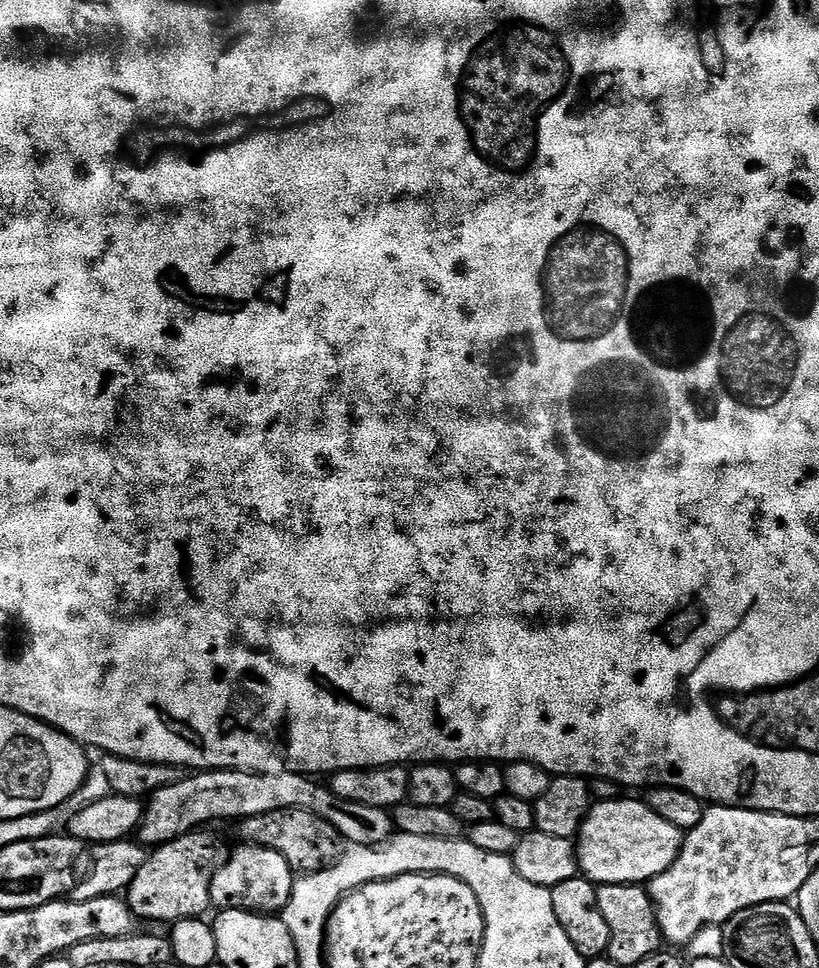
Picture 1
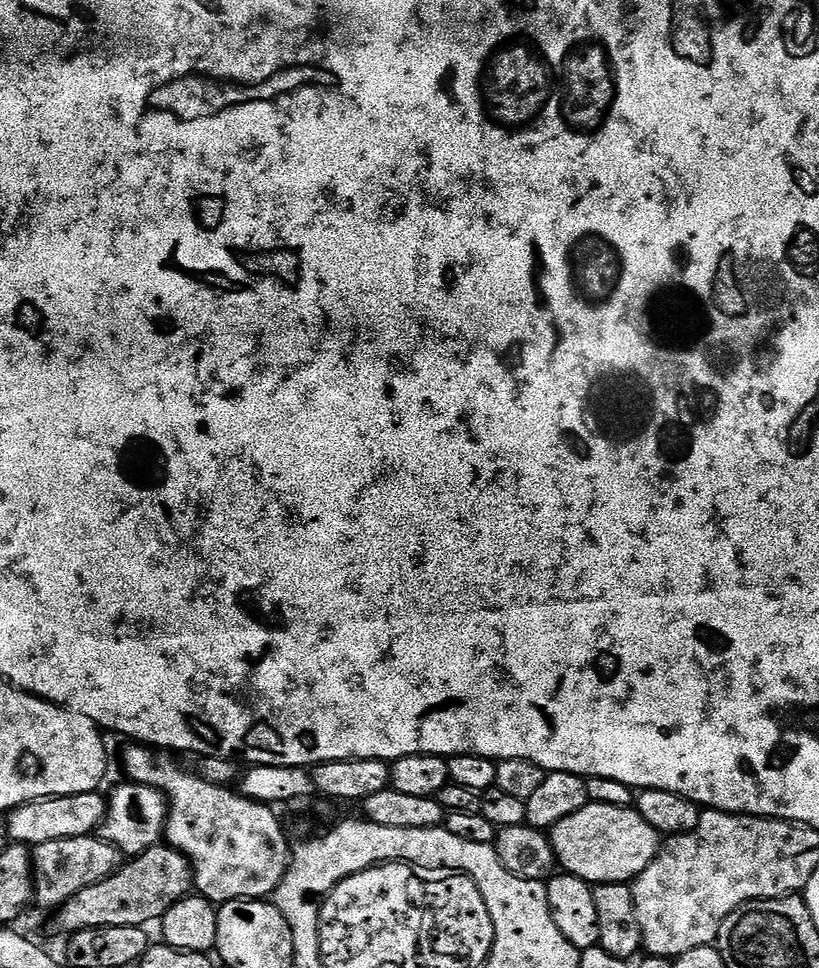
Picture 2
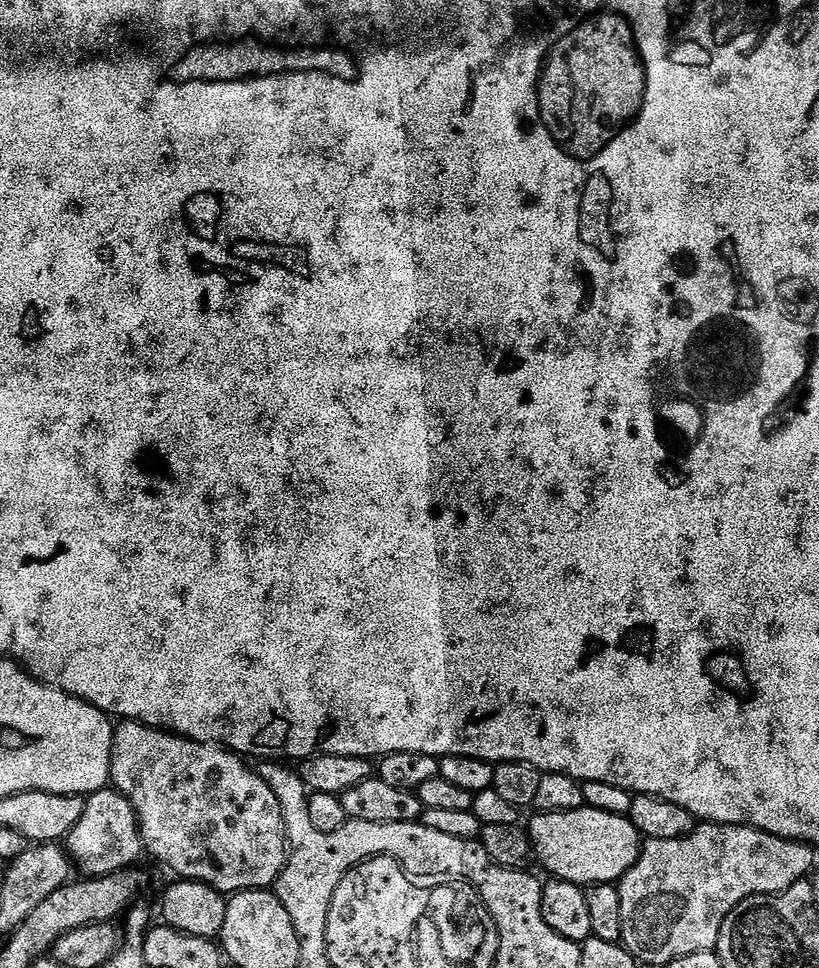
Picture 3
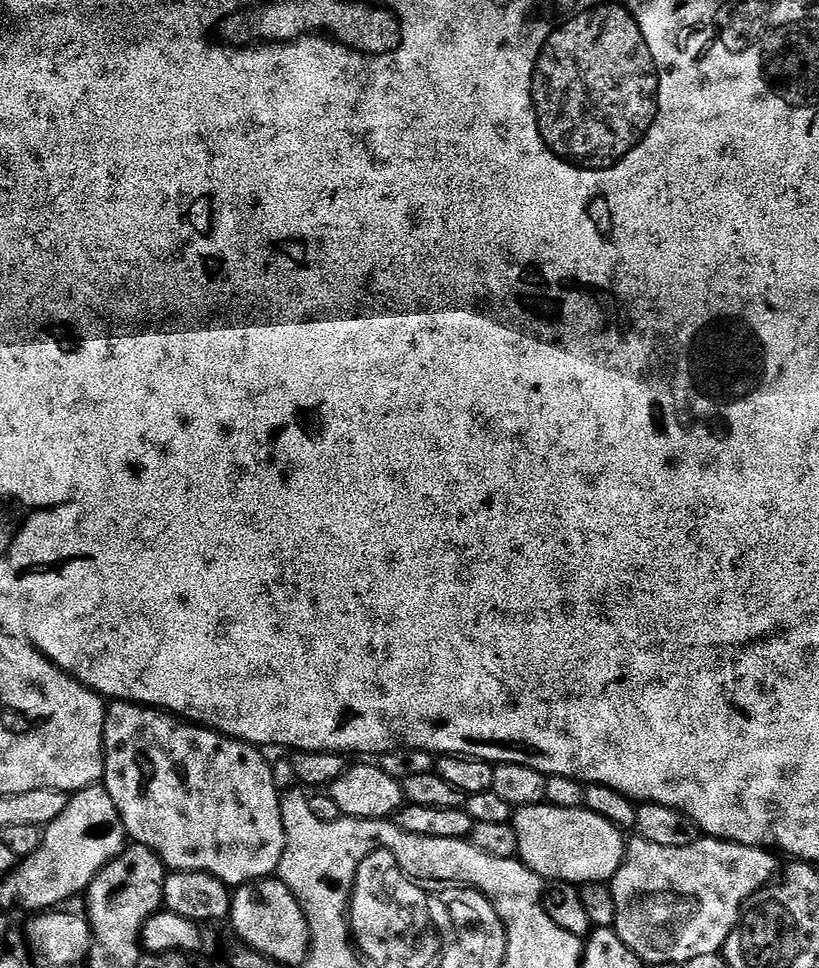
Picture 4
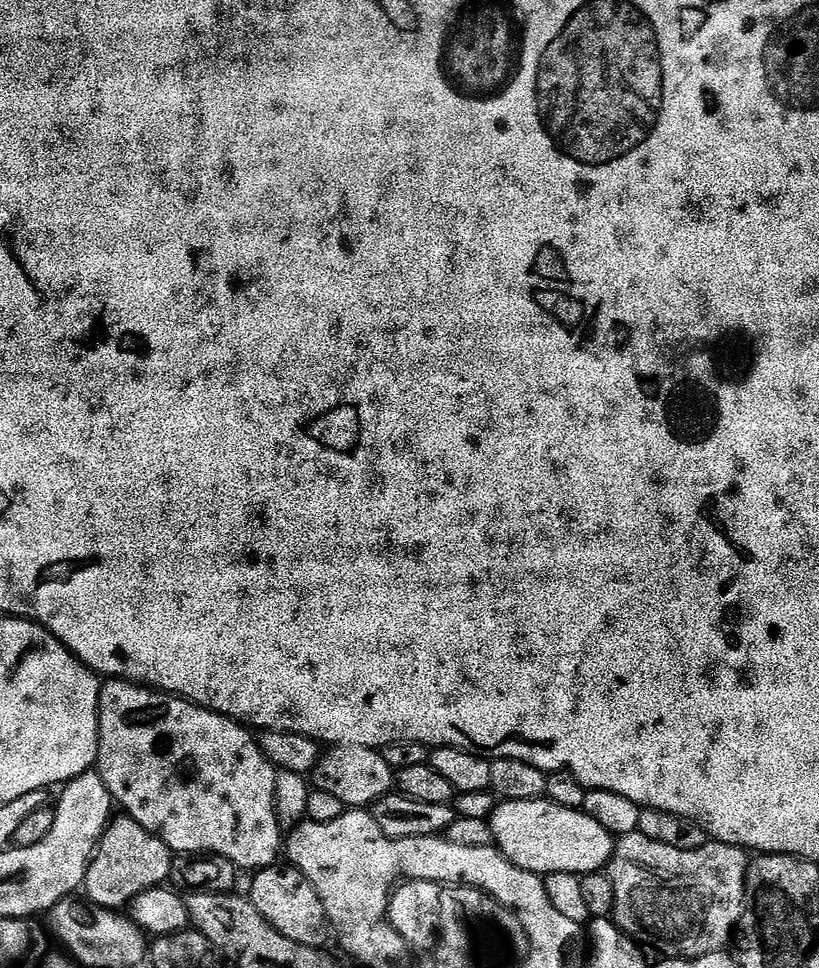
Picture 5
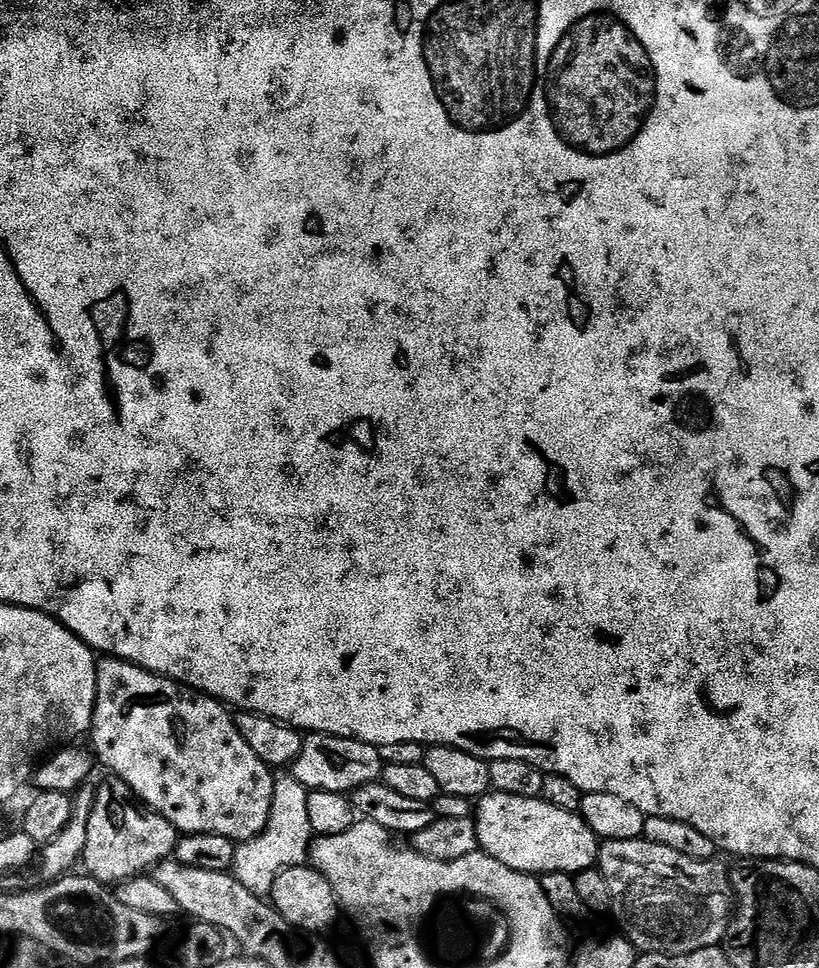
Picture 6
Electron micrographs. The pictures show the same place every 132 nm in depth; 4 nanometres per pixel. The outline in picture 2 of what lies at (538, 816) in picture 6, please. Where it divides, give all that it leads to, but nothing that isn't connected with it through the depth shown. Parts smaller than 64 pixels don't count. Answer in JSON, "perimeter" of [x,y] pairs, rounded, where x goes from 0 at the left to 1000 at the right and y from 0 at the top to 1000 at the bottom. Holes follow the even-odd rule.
{"perimeter":[[[718,830],[706,841],[686,845],[672,857],[679,892],[695,905],[711,907],[720,914],[767,913],[777,908],[806,878],[805,860],[779,841],[775,834]]]}

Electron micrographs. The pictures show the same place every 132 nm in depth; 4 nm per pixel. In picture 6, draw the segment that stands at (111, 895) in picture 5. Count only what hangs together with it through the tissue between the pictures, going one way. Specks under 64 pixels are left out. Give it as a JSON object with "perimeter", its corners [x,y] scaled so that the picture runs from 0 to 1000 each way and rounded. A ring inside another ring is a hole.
{"perimeter":[[[132,804],[127,811],[117,814],[115,833],[110,837],[110,849],[105,857],[105,874],[100,885],[100,897],[123,913],[140,915],[150,909],[175,905],[215,879],[217,861],[215,854],[198,841],[172,831],[154,808]]]}

